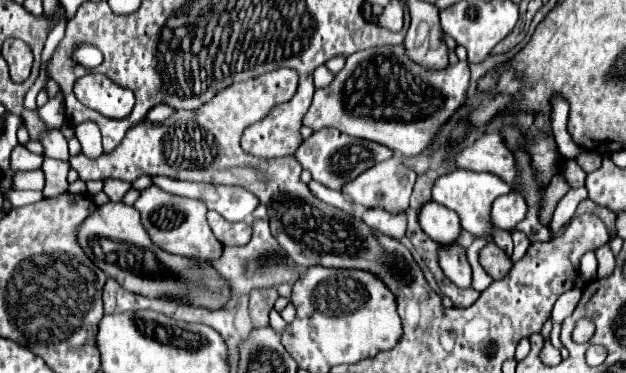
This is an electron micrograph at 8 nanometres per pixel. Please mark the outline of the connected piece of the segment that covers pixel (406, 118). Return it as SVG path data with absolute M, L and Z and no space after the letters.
M383 46L383 48L369 48L355 52L347 58L341 72L335 74L333 82L325 88L317 88L311 108L303 116L303 124L309 126L313 132L321 128L337 128L341 132L347 132L349 136L375 140L379 144L385 144L387 148L403 154L403 156L415 156L423 148L427 148L433 134L439 130L439 126L463 104L465 92L469 86L469 62L457 62L455 66L447 66L439 72L429 72L417 64L413 64L405 52L403 46Z

